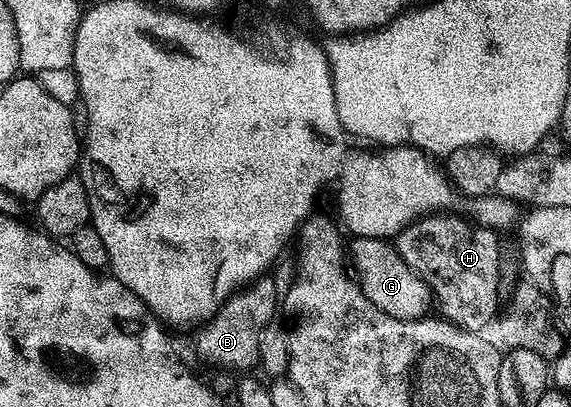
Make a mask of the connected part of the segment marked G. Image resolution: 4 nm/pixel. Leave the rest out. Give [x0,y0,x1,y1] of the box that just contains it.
[349,238,433,320]

